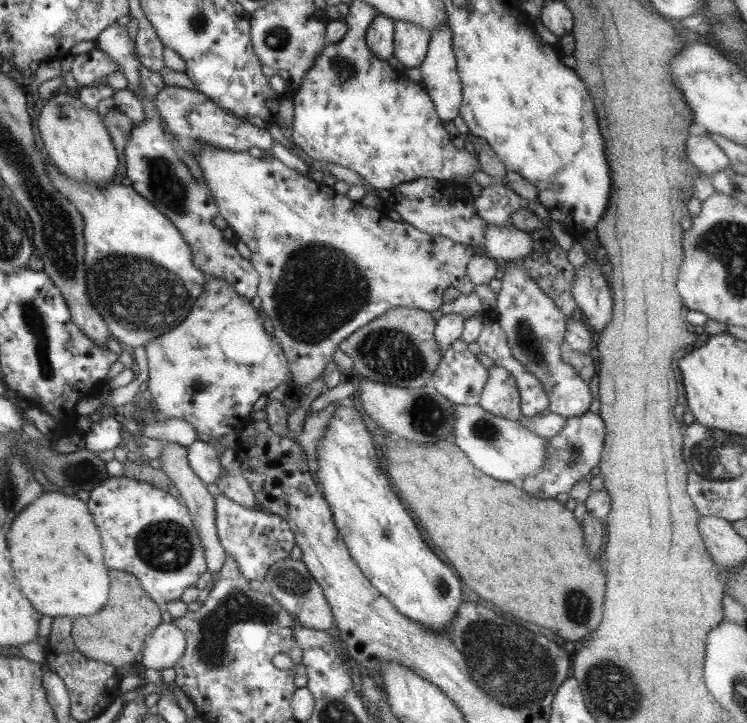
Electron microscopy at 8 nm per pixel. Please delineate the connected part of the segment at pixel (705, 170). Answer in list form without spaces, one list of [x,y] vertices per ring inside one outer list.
[[[705,134],[689,136],[685,156],[698,173],[708,176],[708,180],[731,164],[726,152]]]

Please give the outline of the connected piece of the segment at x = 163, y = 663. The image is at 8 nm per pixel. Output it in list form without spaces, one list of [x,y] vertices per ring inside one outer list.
[[[160,622],[145,639],[142,664],[152,670],[172,668],[184,655],[187,643],[185,633],[173,622]]]

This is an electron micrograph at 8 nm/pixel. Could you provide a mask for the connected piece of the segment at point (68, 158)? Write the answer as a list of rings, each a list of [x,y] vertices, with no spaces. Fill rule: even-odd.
[[[67,92],[66,94],[55,93],[46,104],[44,104],[40,118],[38,118],[38,132],[44,143],[44,148],[48,156],[54,162],[59,172],[66,174],[68,178],[76,182],[88,182],[88,184],[98,184],[98,186],[108,186],[115,180],[118,158],[112,138],[105,128],[98,113],[89,110],[79,98],[78,93]]]

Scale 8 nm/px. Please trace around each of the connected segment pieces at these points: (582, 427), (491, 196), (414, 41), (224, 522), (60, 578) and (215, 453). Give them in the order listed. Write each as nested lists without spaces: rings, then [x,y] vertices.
[[[592,411],[566,420],[566,426],[546,442],[544,466],[534,474],[522,478],[521,488],[533,497],[554,499],[558,494],[569,493],[571,488],[590,474],[601,461],[606,438],[605,422]]]
[[[492,182],[482,188],[481,194],[474,198],[478,216],[498,227],[511,225],[510,216],[514,214],[514,210],[528,209],[528,204],[526,199],[502,182]]]
[[[394,21],[394,59],[405,68],[418,68],[426,58],[430,32],[410,22]]]
[[[214,495],[214,507],[216,507],[216,531],[220,543],[226,549],[226,558],[236,559],[238,569],[244,578],[248,581],[258,581],[264,587],[270,566],[274,562],[290,557],[290,550],[296,546],[294,533],[288,523],[284,518],[268,513],[260,507],[240,506],[224,495]]]
[[[46,491],[20,516],[12,521],[12,528],[6,532],[9,539],[10,553],[13,554],[14,570],[18,570],[18,580],[22,582],[22,590],[26,590],[26,598],[34,604],[38,613],[54,617],[90,617],[98,612],[109,600],[110,580],[108,570],[102,562],[102,543],[100,531],[90,514],[87,503],[74,493]]]
[[[195,440],[187,448],[189,465],[198,478],[206,484],[216,484],[224,474],[220,463],[220,450],[202,440]]]

